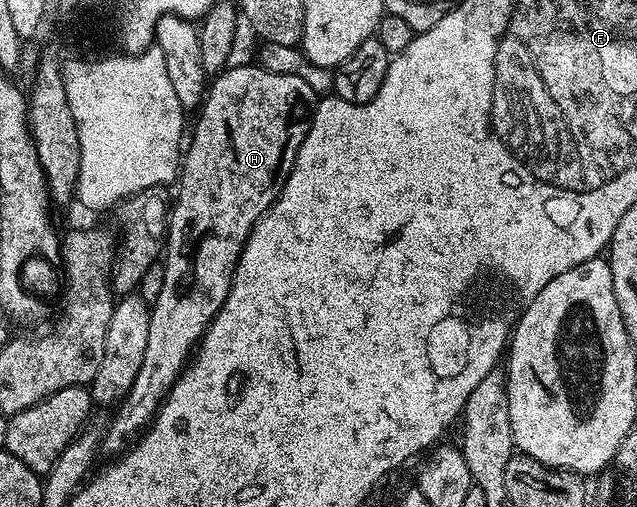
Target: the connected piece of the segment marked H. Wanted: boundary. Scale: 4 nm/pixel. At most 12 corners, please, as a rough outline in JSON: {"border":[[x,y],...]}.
{"border":[[232,65],[169,209],[161,295],[101,437],[154,422],[278,199],[317,94]]}

